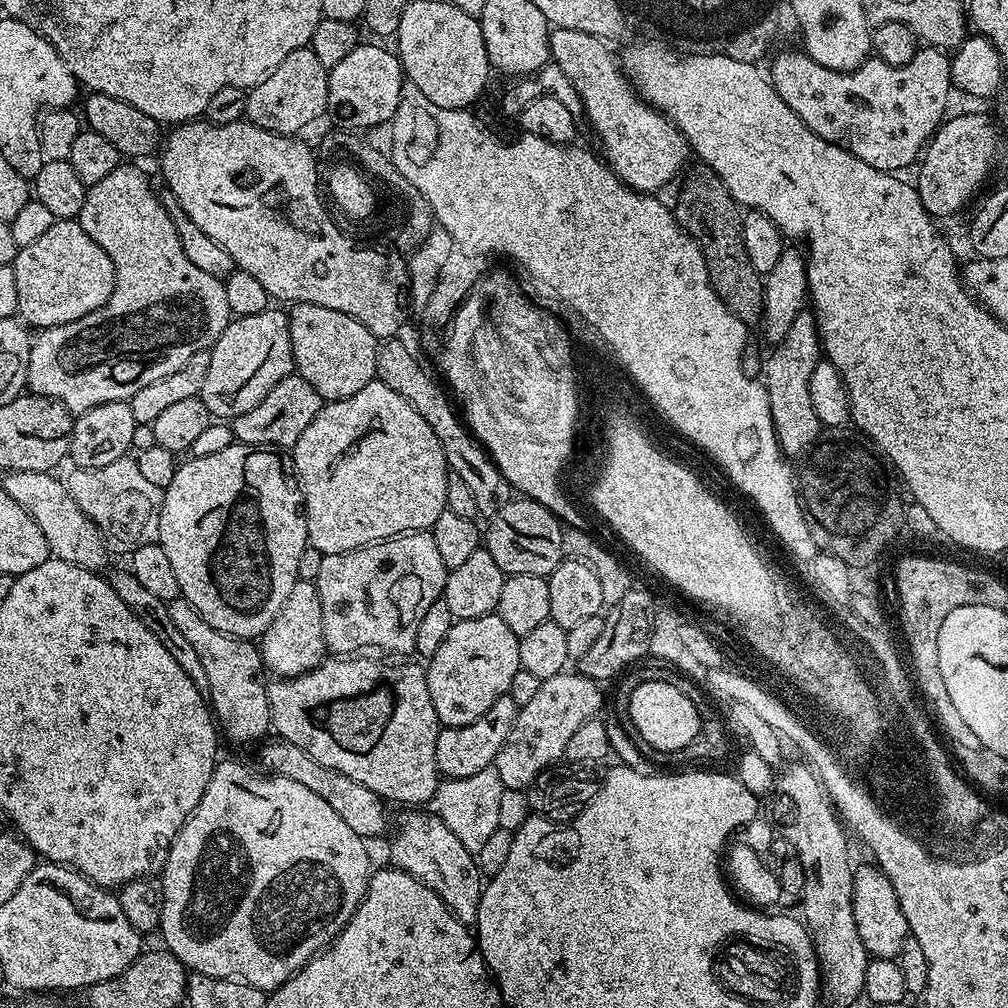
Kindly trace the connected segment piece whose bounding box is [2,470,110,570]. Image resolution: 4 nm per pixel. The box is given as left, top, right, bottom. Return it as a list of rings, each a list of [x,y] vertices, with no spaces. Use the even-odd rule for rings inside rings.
[[[18,470],[6,472],[2,476],[2,486],[34,522],[38,522],[38,530],[46,537],[46,546],[55,559],[70,562],[79,568],[104,570],[108,564],[109,541],[100,527],[89,518],[82,506],[74,502],[67,483],[60,480],[52,472],[39,472],[38,470]]]

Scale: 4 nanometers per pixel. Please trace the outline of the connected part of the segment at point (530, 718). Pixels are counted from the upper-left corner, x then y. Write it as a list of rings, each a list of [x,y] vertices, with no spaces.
[[[565,670],[540,682],[533,700],[519,705],[514,726],[496,755],[494,766],[505,788],[527,789],[542,770],[565,759],[564,751],[570,746],[570,738],[599,713],[596,711],[604,700],[600,688],[597,681],[581,676],[576,670]]]

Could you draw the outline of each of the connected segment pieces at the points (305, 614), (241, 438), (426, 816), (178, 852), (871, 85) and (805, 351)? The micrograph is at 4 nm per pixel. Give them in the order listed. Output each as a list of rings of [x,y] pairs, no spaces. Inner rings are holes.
[[[299,579],[290,590],[290,598],[282,606],[278,618],[264,632],[259,641],[260,659],[276,678],[301,676],[318,667],[326,656],[324,631],[322,630],[322,598],[318,598],[315,583]]]
[[[298,375],[287,376],[254,406],[254,410],[246,410],[246,414],[231,417],[233,437],[239,443],[249,444],[255,448],[274,448],[277,450],[290,450],[302,438],[306,426],[314,422],[314,418],[319,414],[322,401],[318,390],[306,382],[306,378]]]
[[[404,810],[401,812],[404,813],[400,816],[400,825],[396,828],[396,837],[392,840],[391,863],[402,869],[406,874],[418,878],[418,882],[430,886],[430,890],[437,892],[444,905],[464,924],[475,925],[478,906],[480,905],[482,877],[474,853],[466,850],[466,846],[462,846],[462,842],[458,842],[457,836],[446,827],[446,822],[442,822],[442,818],[438,818],[431,811]]]
[[[221,759],[212,772],[210,782],[206,786],[206,794],[202,794],[202,802],[189,814],[188,820],[180,827],[180,832],[172,840],[168,851],[168,860],[162,869],[162,918],[159,935],[164,935],[163,947],[174,953],[192,972],[201,972],[207,976],[244,980],[250,986],[258,986],[265,990],[281,988],[298,970],[308,965],[313,956],[324,951],[335,940],[336,935],[350,922],[350,918],[364,901],[368,889],[368,848],[365,837],[354,834],[334,809],[330,802],[322,802],[318,794],[313,794],[302,786],[302,782],[294,782],[290,778],[261,774],[255,776],[248,768],[235,764],[232,760]]]
[[[921,47],[912,57],[910,62],[905,64],[888,64],[885,60],[879,58],[869,58],[865,60],[862,66],[858,66],[853,72],[839,72],[838,70],[830,70],[826,66],[818,66],[818,62],[814,62],[814,58],[810,58],[803,51],[797,52],[780,52],[776,57],[773,55],[772,72],[770,71],[770,79],[774,90],[782,98],[782,102],[786,102],[786,106],[790,106],[790,110],[794,110],[794,114],[798,114],[798,118],[802,118],[802,122],[806,122],[806,126],[810,130],[814,130],[814,134],[818,134],[826,142],[837,144],[854,153],[858,158],[862,158],[862,162],[866,162],[866,166],[874,166],[883,172],[893,174],[903,173],[903,168],[908,168],[917,163],[921,159],[922,153],[928,147],[928,141],[932,139],[937,128],[940,127],[945,119],[948,108],[948,95],[954,92],[952,82],[952,62],[947,51],[939,48]]]
[[[808,310],[800,312],[790,330],[786,330],[786,338],[782,338],[771,351],[764,364],[762,383],[767,390],[775,434],[785,455],[803,455],[819,440],[822,431],[810,399],[810,374],[814,374],[814,366],[818,366],[822,359],[820,330],[816,327],[815,315]]]

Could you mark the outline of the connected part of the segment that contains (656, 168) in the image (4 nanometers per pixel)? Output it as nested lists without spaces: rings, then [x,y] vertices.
[[[553,27],[548,38],[551,63],[557,64],[565,72],[566,78],[570,78],[570,82],[574,84],[574,90],[578,90],[584,107],[584,120],[592,127],[593,134],[604,147],[604,163],[620,181],[630,185],[635,192],[659,193],[659,188],[666,187],[676,175],[679,177],[685,171],[684,163],[688,156],[690,160],[688,139],[672,125],[671,120],[666,119],[651,104],[644,103],[643,98],[633,88],[632,81],[624,75],[617,53],[615,56],[608,48],[611,48],[609,41],[594,34],[586,34],[582,30]]]

